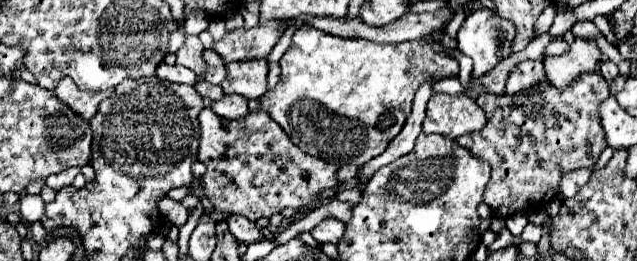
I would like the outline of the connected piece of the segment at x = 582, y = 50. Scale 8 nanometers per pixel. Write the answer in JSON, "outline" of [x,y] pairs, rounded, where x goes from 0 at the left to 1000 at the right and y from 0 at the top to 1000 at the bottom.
{"outline":[[[903,142],[903,157],[893,172],[893,195],[887,211],[859,218],[852,241],[865,326],[871,326],[874,341],[887,341],[906,303],[906,287],[934,264],[940,226],[943,226],[943,195],[931,157]]]}

